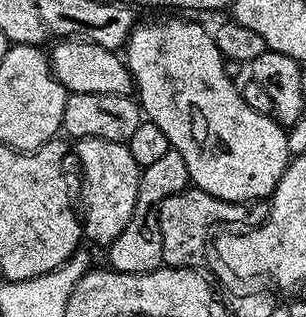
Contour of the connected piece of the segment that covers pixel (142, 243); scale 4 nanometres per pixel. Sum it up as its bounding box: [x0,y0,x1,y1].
[108,149,190,273]

